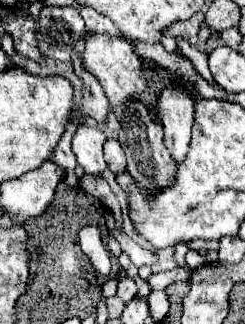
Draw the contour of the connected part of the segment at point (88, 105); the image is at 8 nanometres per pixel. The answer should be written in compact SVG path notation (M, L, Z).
M82 37L82 39L78 41L78 45L76 45L76 49L72 49L74 73L76 73L76 75L82 79L82 83L84 83L82 103L72 109L72 121L84 121L86 117L92 117L92 119L96 119L98 123L106 123L106 119L108 119L108 99L106 99L102 87L98 85L98 79L84 69L84 63L82 63L84 43L86 43L86 37Z

